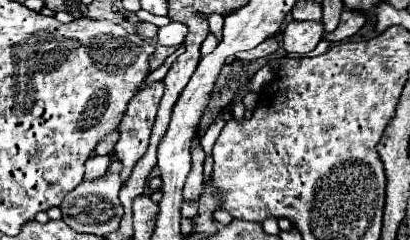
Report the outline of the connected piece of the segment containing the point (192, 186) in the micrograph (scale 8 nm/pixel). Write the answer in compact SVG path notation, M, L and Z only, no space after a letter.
M199 138L193 140L193 168L189 172L189 178L185 182L185 202L191 200L199 200L201 192L203 192L203 162L205 162L205 154L199 146Z

